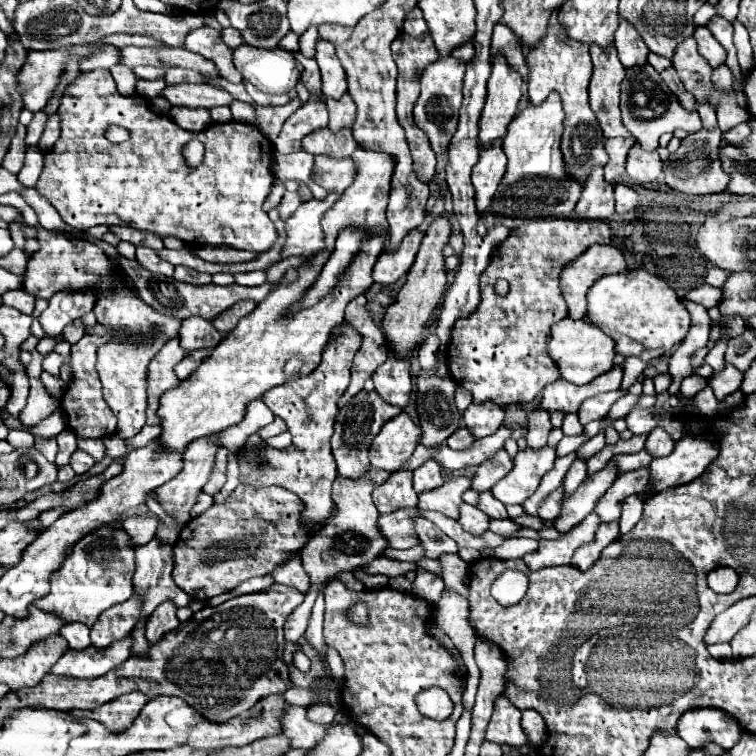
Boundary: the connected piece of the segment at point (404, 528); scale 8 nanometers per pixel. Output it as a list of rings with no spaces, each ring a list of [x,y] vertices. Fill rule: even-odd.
[[[397,509],[379,517],[381,533],[389,541],[391,549],[409,549],[421,543],[413,525],[413,521],[419,517],[419,509]]]

